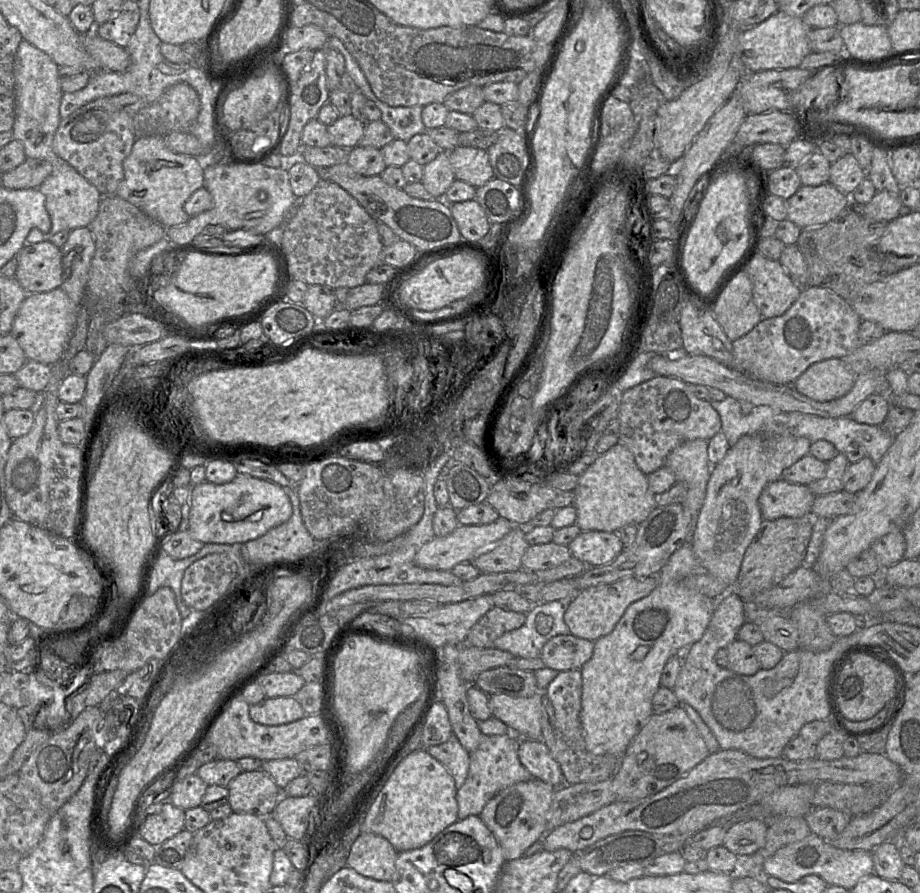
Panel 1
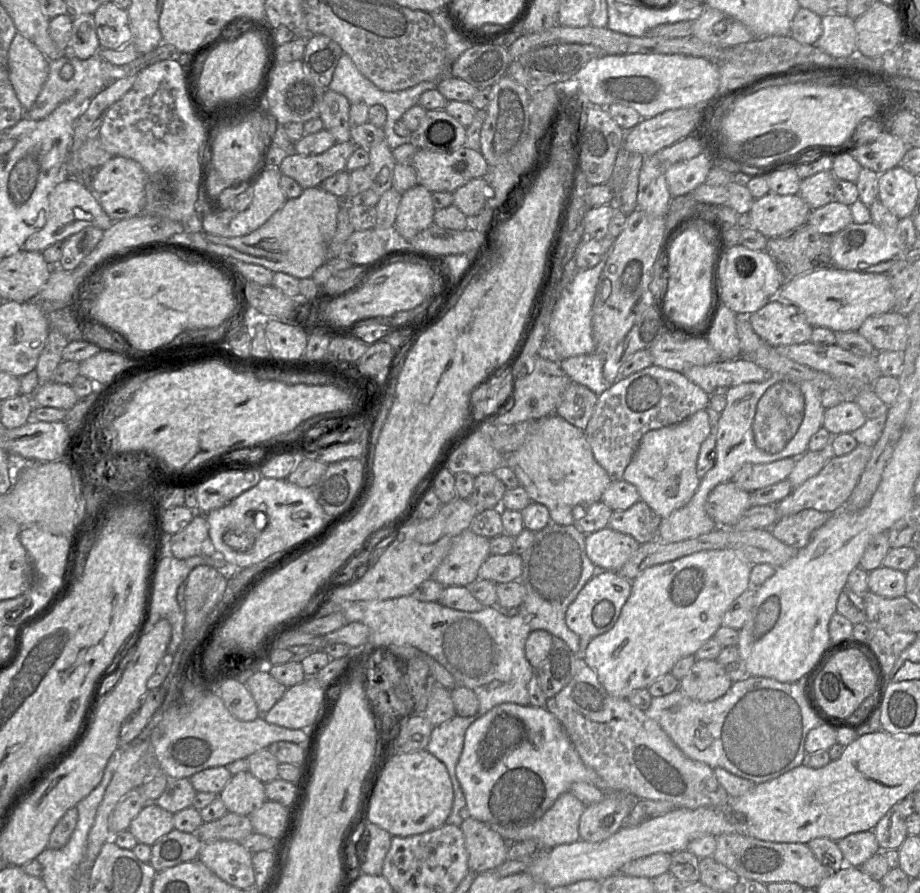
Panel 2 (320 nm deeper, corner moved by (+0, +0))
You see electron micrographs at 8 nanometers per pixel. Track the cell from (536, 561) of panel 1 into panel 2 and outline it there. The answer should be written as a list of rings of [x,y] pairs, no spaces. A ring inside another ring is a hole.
[[[490,555],[478,570],[478,579],[507,583],[520,578],[523,571],[521,555]]]

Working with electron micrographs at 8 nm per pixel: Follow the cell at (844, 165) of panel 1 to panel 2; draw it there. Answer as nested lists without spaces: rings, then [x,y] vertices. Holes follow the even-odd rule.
[[[831,171],[818,172],[801,180],[797,194],[814,210],[835,201],[835,182]]]

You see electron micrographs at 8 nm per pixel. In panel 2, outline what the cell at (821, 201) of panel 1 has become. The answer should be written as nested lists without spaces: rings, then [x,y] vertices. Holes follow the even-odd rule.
[[[768,193],[765,196],[754,199],[748,213],[751,220],[751,228],[759,231],[766,238],[785,236],[807,223],[811,213],[809,205],[798,195],[779,195]]]

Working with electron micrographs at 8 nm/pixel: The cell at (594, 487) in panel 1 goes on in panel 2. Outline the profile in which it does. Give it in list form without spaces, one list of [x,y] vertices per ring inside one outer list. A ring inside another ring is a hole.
[[[557,414],[533,422],[520,448],[502,454],[505,456],[505,465],[514,471],[531,501],[545,505],[551,521],[559,525],[574,525],[573,508],[581,503],[600,501],[612,481],[596,461],[584,430]]]

